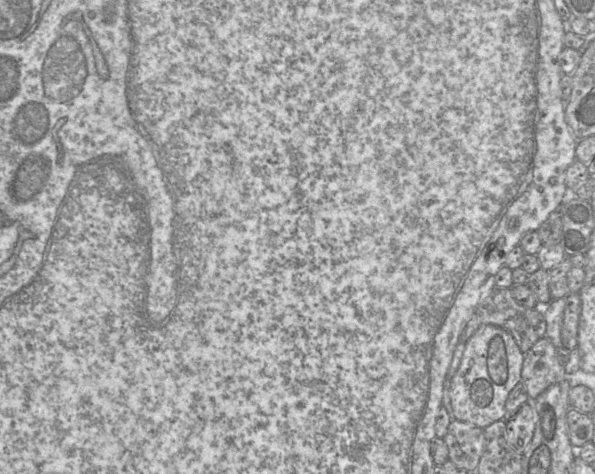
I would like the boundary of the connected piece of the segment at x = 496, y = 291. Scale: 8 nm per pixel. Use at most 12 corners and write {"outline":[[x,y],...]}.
{"outline":[[494,288],[460,334],[482,325],[509,332],[527,353],[545,337],[544,306],[527,308],[510,288]]}

